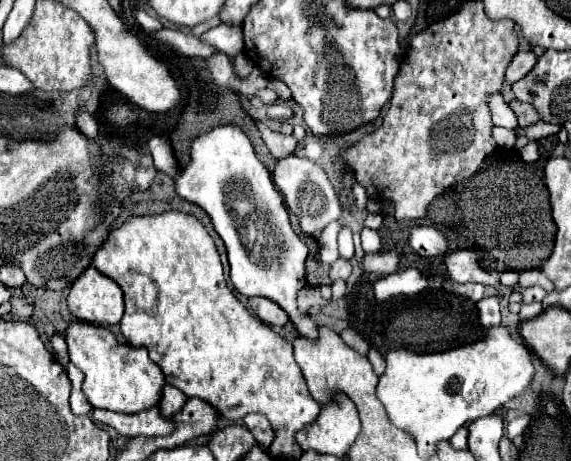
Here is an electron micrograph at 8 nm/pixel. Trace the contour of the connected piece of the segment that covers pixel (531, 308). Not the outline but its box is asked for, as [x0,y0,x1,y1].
[519,302,543,320]

